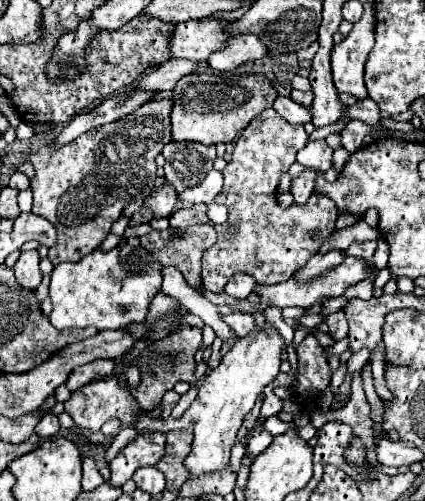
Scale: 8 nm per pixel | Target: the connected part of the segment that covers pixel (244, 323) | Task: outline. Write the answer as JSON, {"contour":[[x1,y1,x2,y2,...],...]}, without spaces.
{"contour":[[230,313,222,317,238,337,248,337,254,331,254,317,250,313]]}

